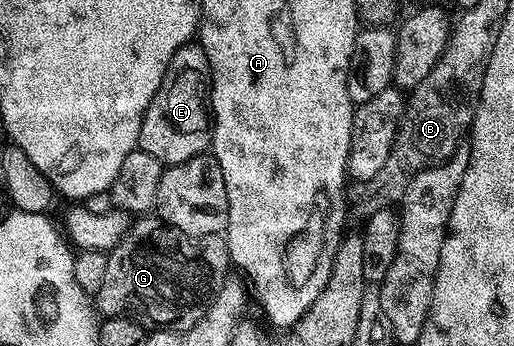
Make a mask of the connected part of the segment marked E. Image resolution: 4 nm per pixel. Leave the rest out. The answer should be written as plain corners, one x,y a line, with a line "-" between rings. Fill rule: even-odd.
188,44
177,48
169,60
169,68
161,80
161,88
153,96
145,116
141,120
138,149
149,152
164,167
176,166
190,158
196,158
204,153
211,145
212,115
209,113
209,79
211,69
205,52
197,44

